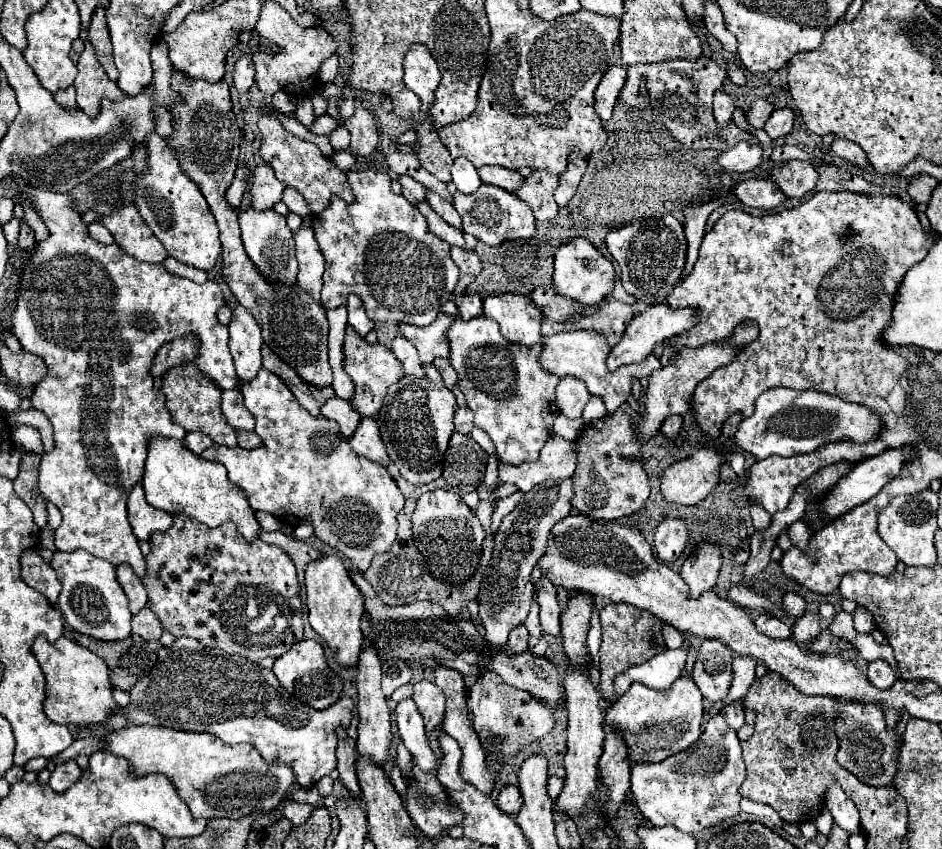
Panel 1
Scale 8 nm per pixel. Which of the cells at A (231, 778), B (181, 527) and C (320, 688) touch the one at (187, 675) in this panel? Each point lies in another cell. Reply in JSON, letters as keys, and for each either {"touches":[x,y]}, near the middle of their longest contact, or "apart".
{"A":{"touches":[222,742]},"B":{"touches":[218,648]},"C":{"touches":[297,699]}}

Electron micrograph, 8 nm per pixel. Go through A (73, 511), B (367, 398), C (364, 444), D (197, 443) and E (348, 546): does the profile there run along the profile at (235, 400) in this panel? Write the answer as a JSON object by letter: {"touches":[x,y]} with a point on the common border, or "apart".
{"A":{"touches":[229,388]},"B":"apart","C":"apart","D":"apart","E":{"touches":[247,408]}}

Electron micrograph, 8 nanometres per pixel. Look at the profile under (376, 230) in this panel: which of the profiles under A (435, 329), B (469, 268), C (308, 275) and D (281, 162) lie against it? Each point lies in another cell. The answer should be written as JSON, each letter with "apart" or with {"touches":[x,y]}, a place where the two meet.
{"A":{"touches":[421,325]},"B":{"touches":[457,267]},"C":{"touches":[322,256]},"D":{"touches":[339,196]}}

